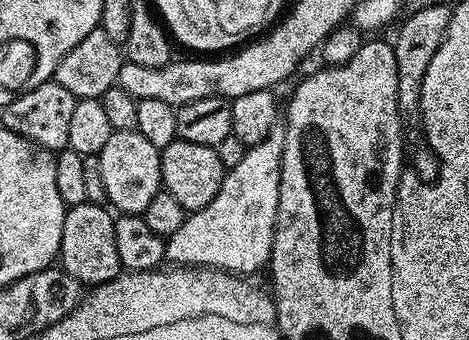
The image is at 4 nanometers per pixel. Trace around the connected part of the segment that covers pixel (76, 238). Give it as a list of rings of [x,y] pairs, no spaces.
[[[83,201],[80,205],[71,206],[65,212],[62,223],[59,268],[84,287],[95,287],[119,277],[122,266],[118,259],[118,246],[114,243],[115,222],[116,217],[104,205],[92,205],[89,201]]]

